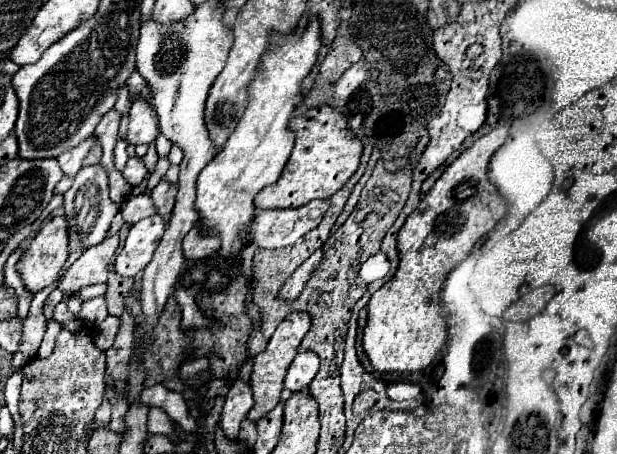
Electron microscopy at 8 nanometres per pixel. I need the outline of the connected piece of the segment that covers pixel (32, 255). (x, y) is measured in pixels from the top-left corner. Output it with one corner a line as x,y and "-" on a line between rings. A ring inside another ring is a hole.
65,216
51,218
31,240
21,266
21,276
27,288
35,294
59,278
67,262
67,224

